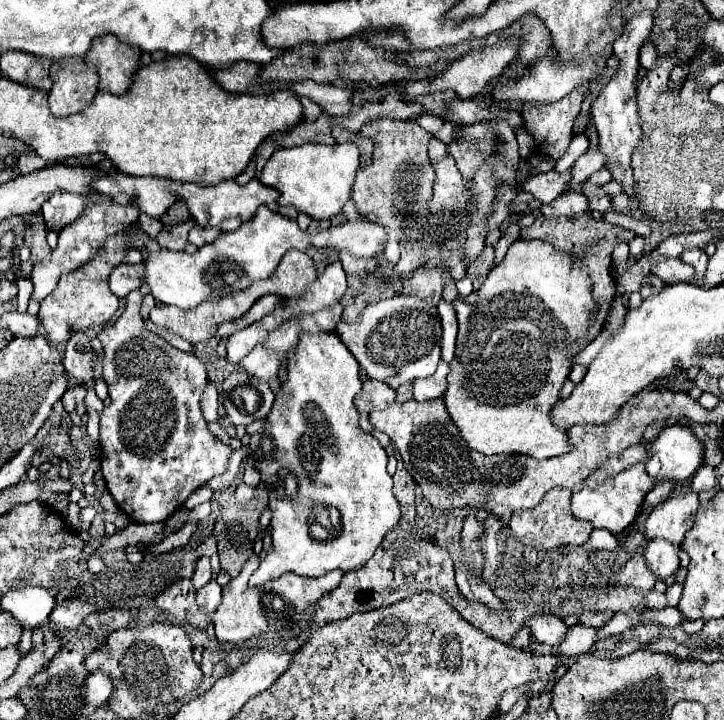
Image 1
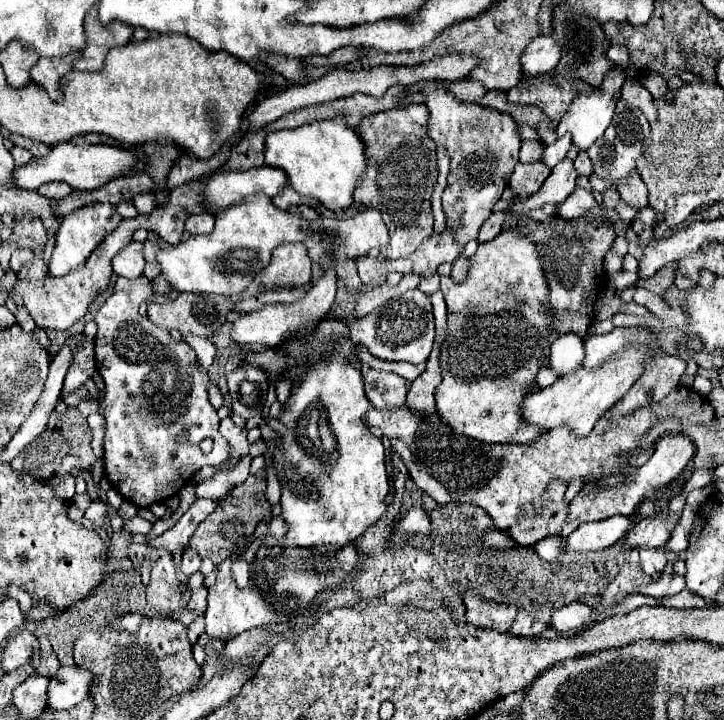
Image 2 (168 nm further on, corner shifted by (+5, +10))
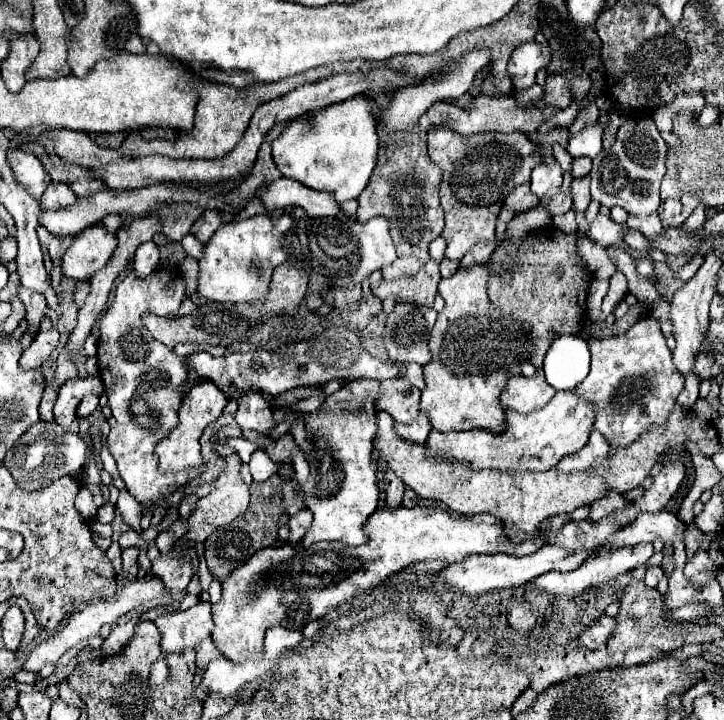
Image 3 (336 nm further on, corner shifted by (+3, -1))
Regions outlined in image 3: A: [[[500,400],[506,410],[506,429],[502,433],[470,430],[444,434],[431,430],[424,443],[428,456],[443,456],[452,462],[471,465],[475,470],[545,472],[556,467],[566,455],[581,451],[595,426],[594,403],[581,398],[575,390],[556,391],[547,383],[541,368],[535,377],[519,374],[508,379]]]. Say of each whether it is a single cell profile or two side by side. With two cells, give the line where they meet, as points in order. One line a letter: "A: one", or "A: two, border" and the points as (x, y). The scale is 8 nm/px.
A: two, border (556, 391), (541, 408), (527, 413), (514, 409), (506, 410)

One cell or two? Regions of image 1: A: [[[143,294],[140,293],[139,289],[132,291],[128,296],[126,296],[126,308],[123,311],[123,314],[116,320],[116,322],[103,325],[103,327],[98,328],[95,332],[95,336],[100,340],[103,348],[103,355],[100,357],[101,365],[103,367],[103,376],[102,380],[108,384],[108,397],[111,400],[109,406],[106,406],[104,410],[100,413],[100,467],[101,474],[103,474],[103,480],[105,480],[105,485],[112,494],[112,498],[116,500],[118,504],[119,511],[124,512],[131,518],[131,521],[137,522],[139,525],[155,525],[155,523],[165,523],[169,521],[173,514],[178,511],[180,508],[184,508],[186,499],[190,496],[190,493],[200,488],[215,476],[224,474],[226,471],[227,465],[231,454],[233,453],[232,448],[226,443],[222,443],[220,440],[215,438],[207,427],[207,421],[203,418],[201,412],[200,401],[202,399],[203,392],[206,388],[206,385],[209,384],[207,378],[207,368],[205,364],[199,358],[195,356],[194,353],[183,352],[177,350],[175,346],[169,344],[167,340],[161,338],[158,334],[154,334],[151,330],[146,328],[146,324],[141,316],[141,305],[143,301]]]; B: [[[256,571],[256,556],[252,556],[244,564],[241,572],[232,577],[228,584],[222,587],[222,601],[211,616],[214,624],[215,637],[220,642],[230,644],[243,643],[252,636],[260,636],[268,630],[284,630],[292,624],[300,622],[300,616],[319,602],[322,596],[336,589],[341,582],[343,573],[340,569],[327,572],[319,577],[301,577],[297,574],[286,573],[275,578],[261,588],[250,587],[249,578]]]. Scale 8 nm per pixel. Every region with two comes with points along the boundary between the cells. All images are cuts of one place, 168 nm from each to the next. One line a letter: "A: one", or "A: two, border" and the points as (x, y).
A: one
B: one

